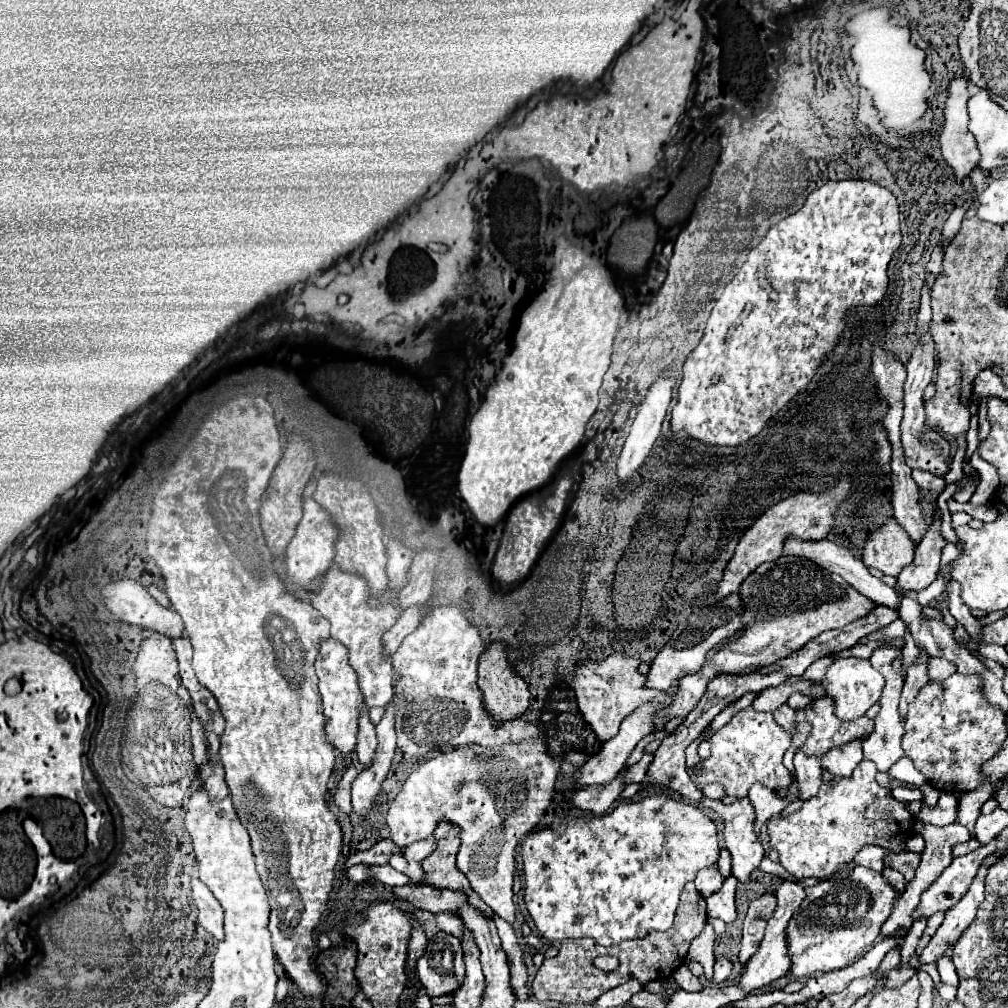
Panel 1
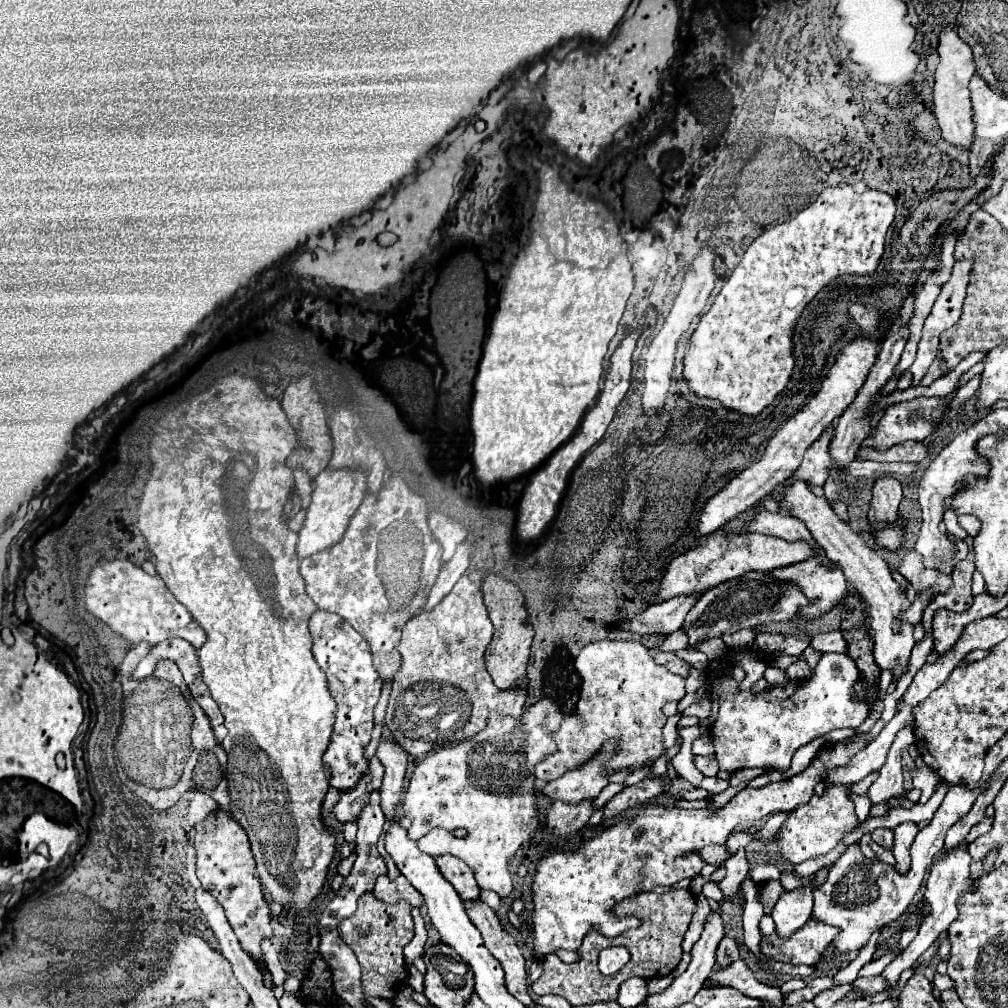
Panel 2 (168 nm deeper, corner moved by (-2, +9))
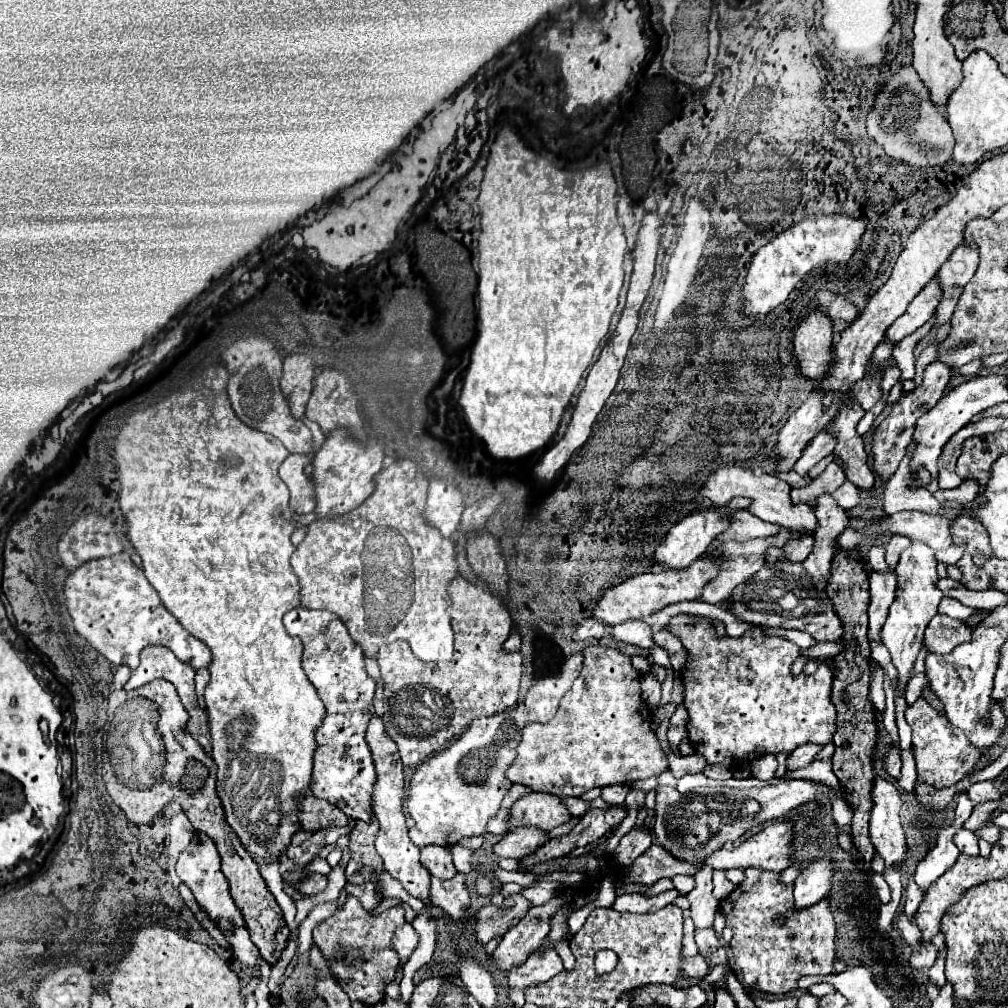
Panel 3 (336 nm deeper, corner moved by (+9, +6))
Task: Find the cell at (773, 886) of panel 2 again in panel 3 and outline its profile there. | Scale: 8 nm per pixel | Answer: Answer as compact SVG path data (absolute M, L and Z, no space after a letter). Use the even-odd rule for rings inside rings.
M754 867L746 869L744 873L746 879L724 901L720 901L720 911L726 915L726 923L734 929L730 949L736 965L742 969L744 983L764 993L782 995L794 991L798 987L796 981L802 975L832 973L836 923L828 901L822 899L812 907L796 911L792 887L780 885L778 873ZM776 915L786 917L782 927L774 925Z

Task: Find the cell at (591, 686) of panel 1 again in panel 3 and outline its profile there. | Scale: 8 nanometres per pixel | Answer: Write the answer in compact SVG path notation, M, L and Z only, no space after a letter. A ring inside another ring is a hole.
M590 645L582 651L584 667L576 677L572 689L562 697L558 713L548 723L530 723L522 729L522 741L518 745L518 757L506 771L512 783L528 785L532 791L548 791L562 797L580 797L594 787L606 785L630 785L638 779L648 779L662 773L668 767L666 755L654 735L652 717L648 705L642 701L640 673L632 667L630 655L602 647Z

